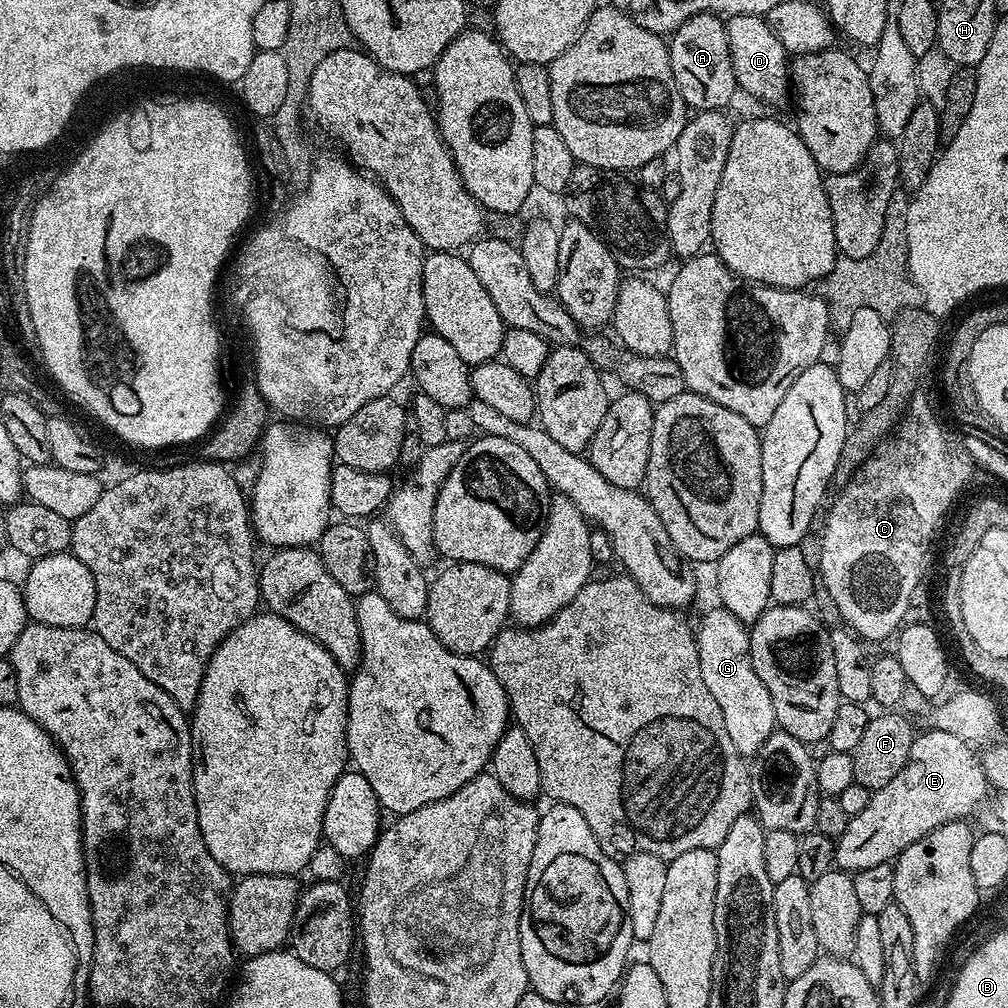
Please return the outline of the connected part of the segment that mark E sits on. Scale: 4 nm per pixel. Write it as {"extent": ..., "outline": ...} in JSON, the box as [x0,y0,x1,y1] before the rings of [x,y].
{"extent":[835,729,990,874],"outline":[[[927,729],[928,732],[913,739],[910,758],[884,787],[873,791],[871,800],[865,810],[849,819],[846,830],[836,840],[835,865],[841,871],[855,874],[871,866],[891,863],[910,845],[924,837],[930,830],[946,825],[951,821],[967,819],[982,806],[980,805],[990,793],[990,785],[985,776],[983,761],[974,754],[975,749],[967,740],[945,731]]]}

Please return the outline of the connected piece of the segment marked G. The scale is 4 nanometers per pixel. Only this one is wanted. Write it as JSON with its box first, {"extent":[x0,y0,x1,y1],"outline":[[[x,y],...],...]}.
{"extent":[695,606,777,758],"outline":[[[723,606],[715,607],[701,618],[700,632],[698,628],[695,633],[702,679],[722,709],[722,719],[726,721],[730,742],[734,742],[741,756],[752,758],[772,732],[777,731],[774,702],[770,702],[770,690],[762,686],[762,678],[758,678],[754,670],[749,629],[741,620],[734,618],[730,610]]]}

